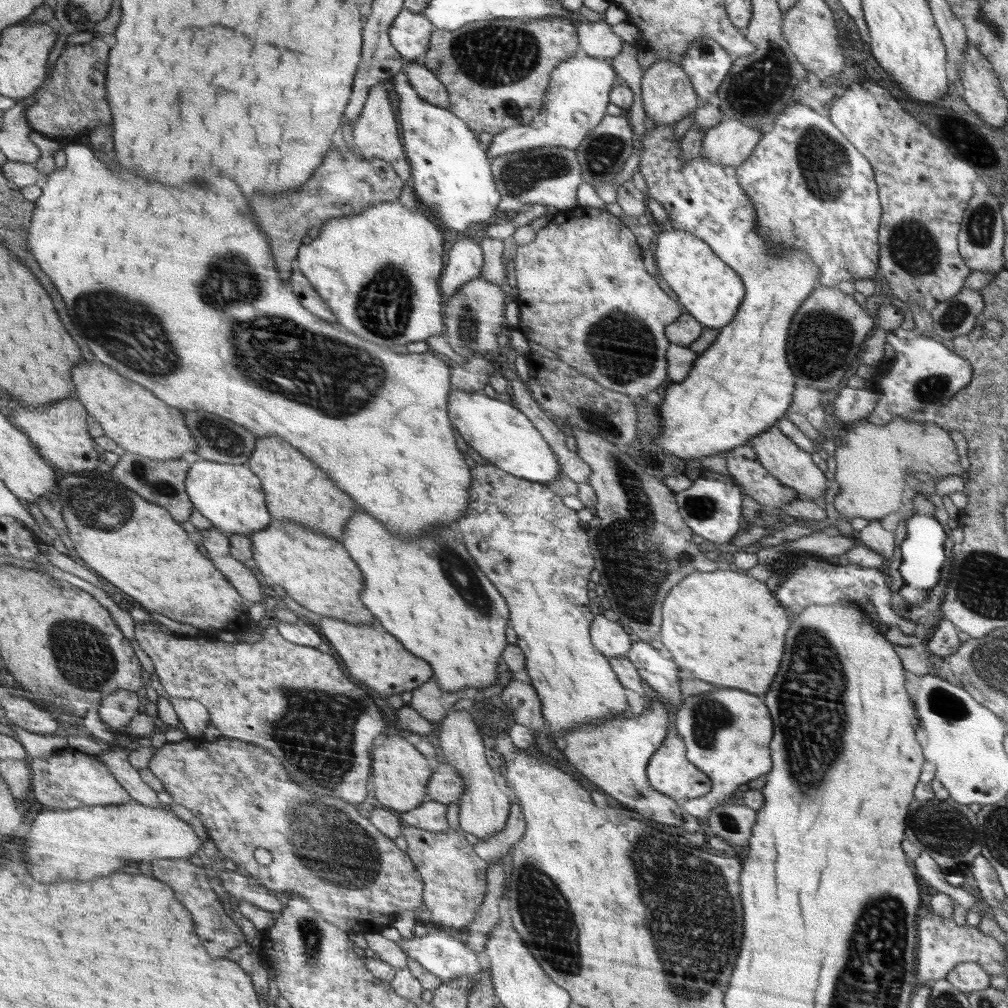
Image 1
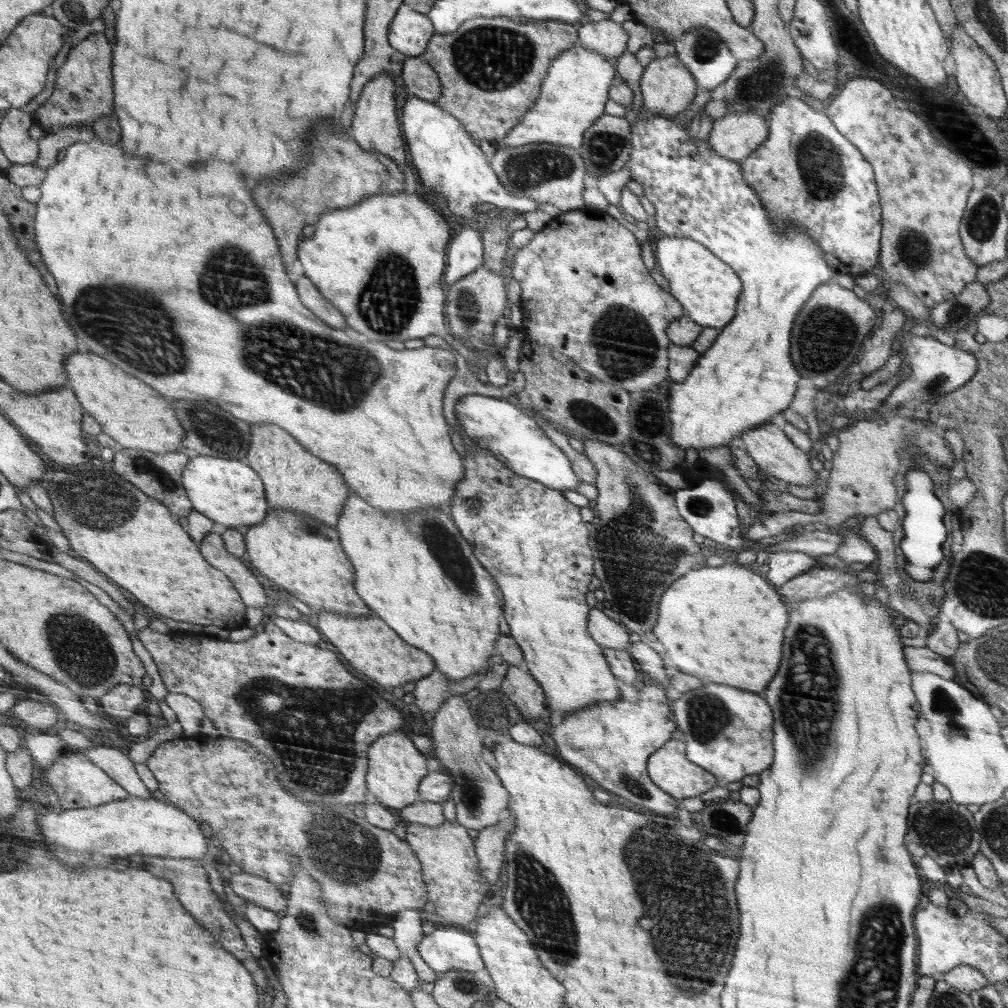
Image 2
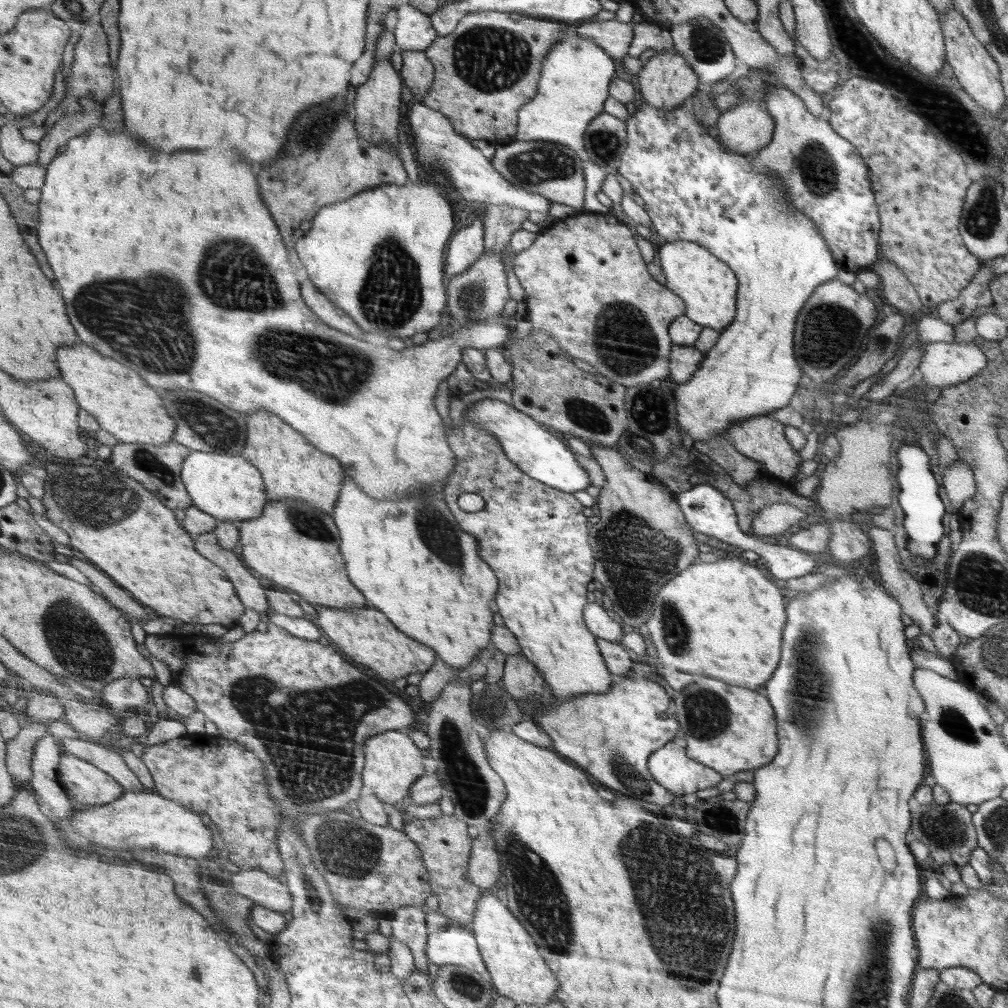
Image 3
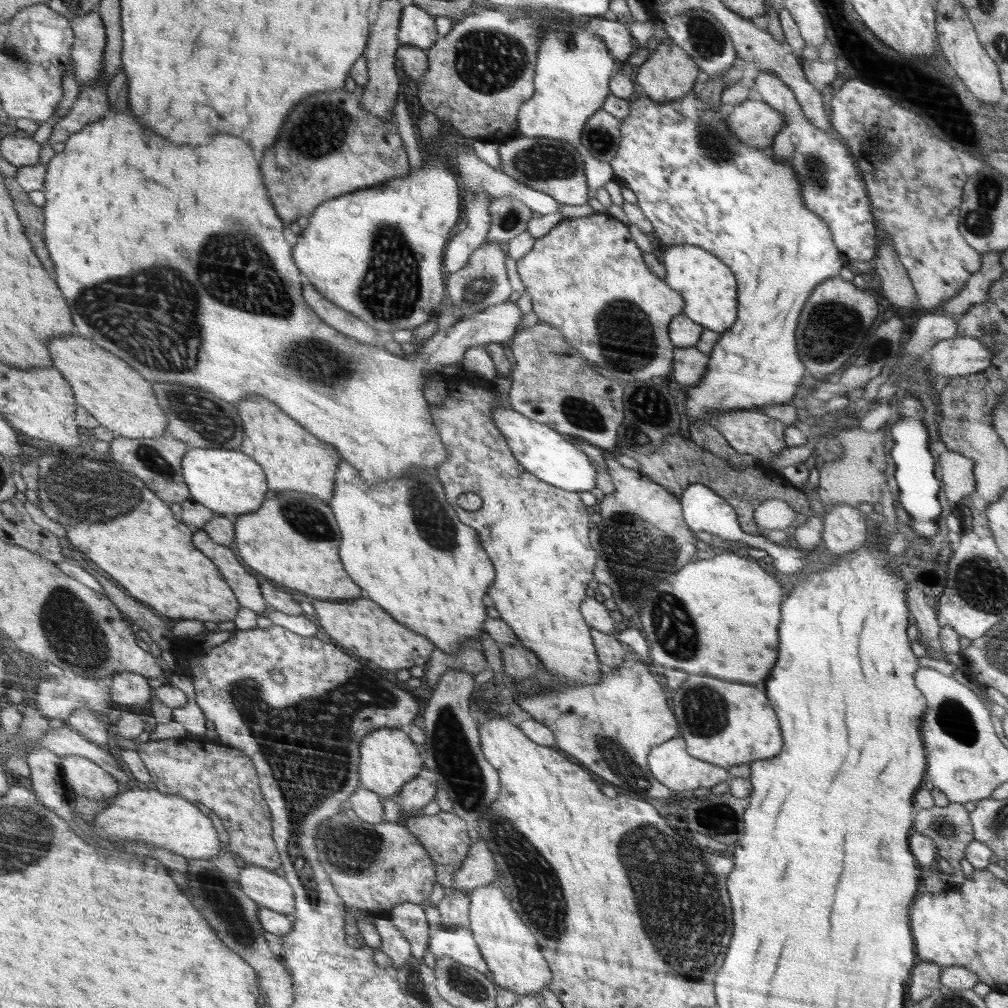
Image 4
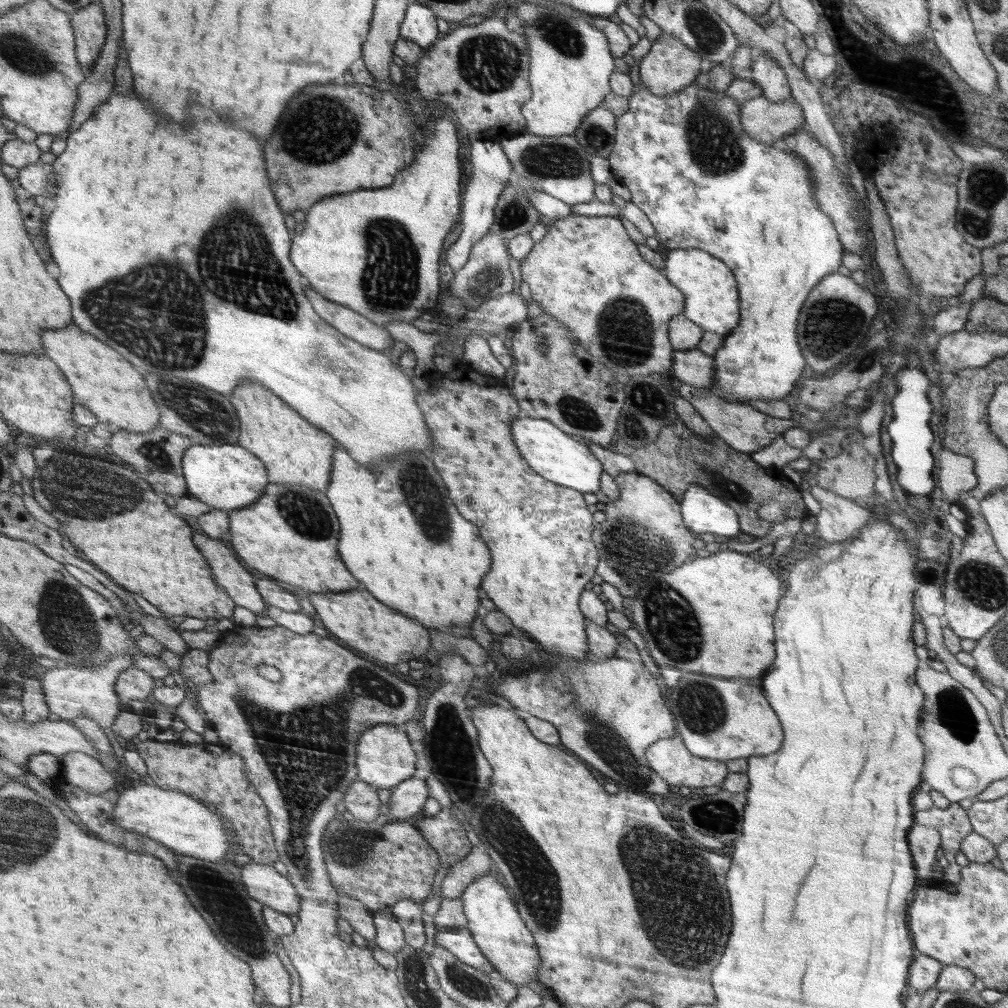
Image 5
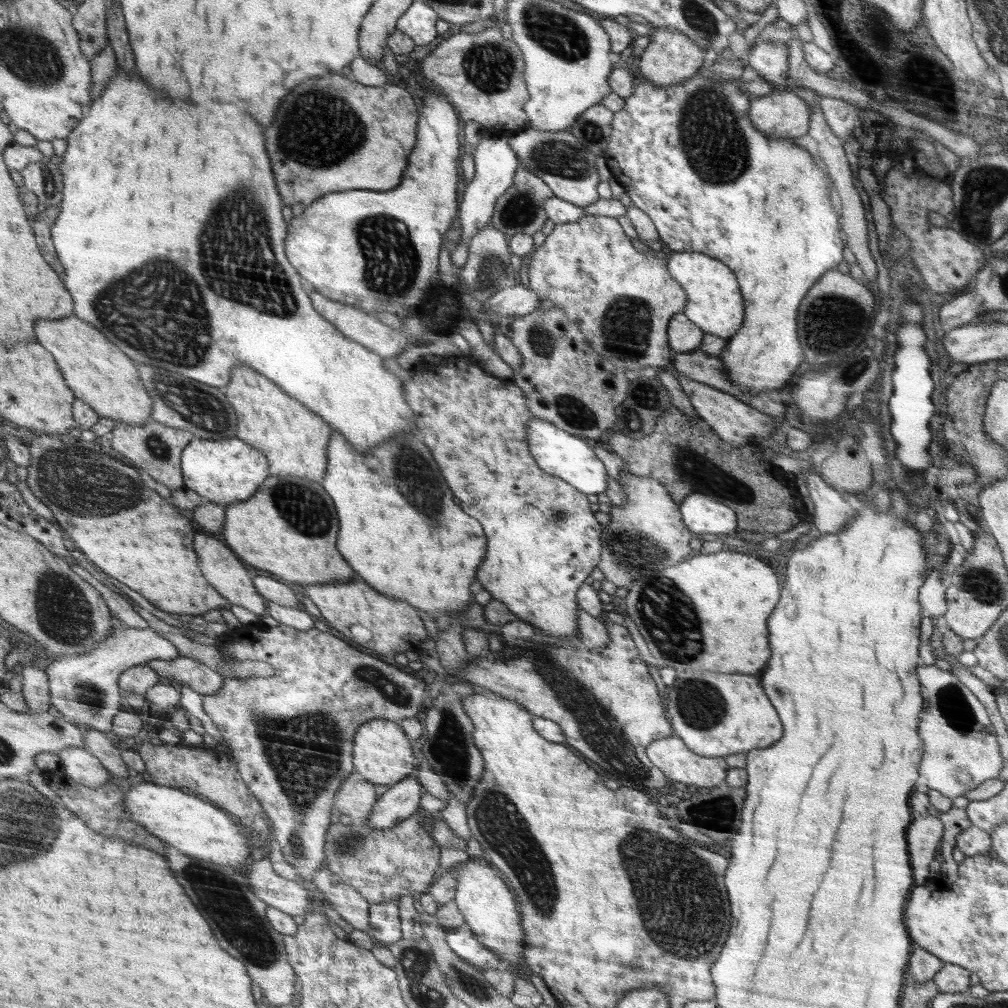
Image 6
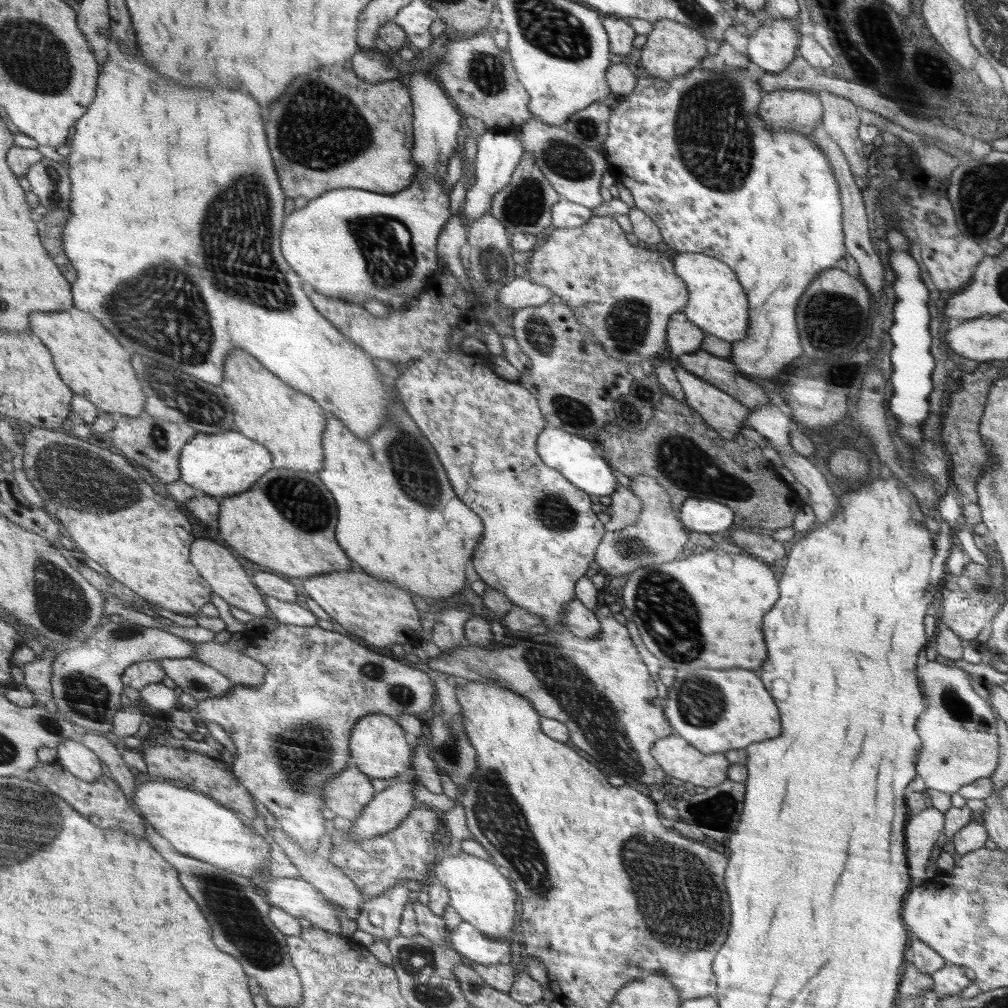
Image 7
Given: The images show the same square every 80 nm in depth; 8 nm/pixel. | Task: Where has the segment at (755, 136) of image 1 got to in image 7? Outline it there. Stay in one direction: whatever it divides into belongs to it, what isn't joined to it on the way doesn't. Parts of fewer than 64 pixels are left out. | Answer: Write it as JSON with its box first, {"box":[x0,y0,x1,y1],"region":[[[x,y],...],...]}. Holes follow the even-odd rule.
{"box":[758,90,823,136],"region":[[[776,90],[764,94],[758,113],[773,132],[793,130],[810,136],[821,124],[823,104],[816,91]]]}

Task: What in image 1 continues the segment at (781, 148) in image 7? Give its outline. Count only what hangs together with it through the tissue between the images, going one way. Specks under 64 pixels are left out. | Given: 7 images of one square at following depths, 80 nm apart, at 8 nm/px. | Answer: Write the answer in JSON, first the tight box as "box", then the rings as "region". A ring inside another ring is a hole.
{"box":[639,124,819,462],"region":[[[656,124],[656,127],[651,132],[645,132],[643,138],[641,138],[641,143],[643,148],[641,148],[641,153],[639,154],[639,167],[640,174],[644,177],[646,185],[648,186],[647,196],[654,200],[657,200],[663,206],[663,209],[667,212],[669,221],[666,225],[670,229],[681,230],[684,232],[692,233],[694,236],[700,237],[703,241],[706,241],[713,248],[714,252],[722,260],[728,260],[727,264],[732,264],[732,268],[736,268],[736,272],[741,276],[742,282],[746,285],[746,295],[740,303],[740,310],[738,314],[734,316],[734,320],[731,320],[726,327],[719,329],[718,336],[716,340],[699,355],[699,358],[695,360],[694,366],[691,368],[690,374],[687,379],[682,380],[678,383],[670,383],[665,390],[664,400],[662,406],[660,406],[660,417],[662,417],[662,429],[661,433],[653,440],[658,449],[666,455],[674,455],[679,457],[680,460],[684,462],[690,461],[690,459],[704,459],[704,457],[710,457],[714,455],[724,454],[727,451],[734,451],[734,449],[746,445],[746,442],[750,438],[755,438],[758,434],[763,434],[765,430],[772,427],[772,424],[782,418],[786,414],[786,410],[789,410],[790,402],[792,402],[792,392],[794,392],[794,373],[788,362],[786,362],[786,336],[788,336],[788,331],[790,330],[791,320],[794,313],[800,308],[800,305],[804,300],[808,298],[808,295],[814,288],[818,287],[817,280],[819,275],[819,270],[817,266],[810,260],[810,257],[800,250],[795,248],[794,250],[774,250],[770,246],[764,244],[764,239],[760,238],[756,234],[755,226],[758,224],[756,222],[756,211],[752,206],[751,200],[744,193],[743,186],[740,186],[738,181],[738,173],[735,171],[734,166],[726,166],[725,164],[714,164],[711,160],[705,158],[705,156],[697,156],[693,161],[688,161],[688,163],[682,162],[680,155],[680,140],[681,138],[674,137],[674,125],[672,124]]]}

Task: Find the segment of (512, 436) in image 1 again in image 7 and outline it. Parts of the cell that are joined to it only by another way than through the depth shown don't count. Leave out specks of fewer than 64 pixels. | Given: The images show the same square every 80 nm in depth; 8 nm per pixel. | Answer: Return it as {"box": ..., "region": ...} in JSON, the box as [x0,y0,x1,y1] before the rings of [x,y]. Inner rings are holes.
{"box":[538,423,618,497],"region":[[[547,423],[547,427],[543,429],[538,441],[539,456],[543,458],[544,464],[558,470],[572,484],[583,489],[589,495],[594,494],[598,497],[609,496],[611,492],[614,492],[618,484],[617,478],[612,474],[612,469],[607,460],[600,456],[598,444],[594,438],[576,436]]]}

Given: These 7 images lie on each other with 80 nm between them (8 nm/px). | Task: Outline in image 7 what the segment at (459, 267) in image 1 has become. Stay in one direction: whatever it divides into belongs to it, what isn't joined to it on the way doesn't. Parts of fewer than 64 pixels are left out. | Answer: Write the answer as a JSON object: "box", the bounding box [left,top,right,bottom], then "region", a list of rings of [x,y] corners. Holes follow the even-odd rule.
{"box":[460,130,525,226],"region":[[[486,130],[483,135],[477,137],[477,142],[476,184],[467,190],[463,208],[460,209],[466,226],[484,216],[484,213],[491,208],[493,196],[508,185],[511,174],[525,153],[521,142],[517,139],[517,131],[496,132]]]}

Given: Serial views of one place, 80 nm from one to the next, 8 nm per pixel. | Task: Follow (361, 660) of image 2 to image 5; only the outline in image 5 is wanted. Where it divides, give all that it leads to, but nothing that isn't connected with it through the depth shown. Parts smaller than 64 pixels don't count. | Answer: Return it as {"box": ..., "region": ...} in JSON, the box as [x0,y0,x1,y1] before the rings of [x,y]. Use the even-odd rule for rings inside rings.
{"box":[308,586,430,667],"region":[[[362,586],[346,592],[308,592],[308,598],[317,610],[316,617],[322,626],[351,647],[352,652],[364,652],[388,667],[394,667],[399,662],[408,663],[412,659],[425,659],[424,654],[430,648],[426,627],[376,600]]]}

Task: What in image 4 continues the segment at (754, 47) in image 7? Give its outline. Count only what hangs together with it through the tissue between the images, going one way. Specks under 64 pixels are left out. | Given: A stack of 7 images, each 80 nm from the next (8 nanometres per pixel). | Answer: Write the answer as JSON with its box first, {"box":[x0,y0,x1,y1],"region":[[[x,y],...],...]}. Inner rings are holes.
{"box":[753,70,876,262],"region":[[[760,70],[753,88],[762,95],[762,100],[779,109],[786,116],[786,127],[775,136],[769,151],[778,161],[790,164],[798,174],[803,184],[803,200],[812,212],[820,214],[830,225],[834,243],[839,249],[843,259],[860,260],[866,262],[874,258],[876,252],[876,228],[874,218],[870,212],[870,202],[864,190],[862,180],[858,178],[858,165],[854,156],[852,159],[846,155],[844,141],[822,132],[817,126],[808,122],[803,109],[795,97],[794,90],[774,72]]]}

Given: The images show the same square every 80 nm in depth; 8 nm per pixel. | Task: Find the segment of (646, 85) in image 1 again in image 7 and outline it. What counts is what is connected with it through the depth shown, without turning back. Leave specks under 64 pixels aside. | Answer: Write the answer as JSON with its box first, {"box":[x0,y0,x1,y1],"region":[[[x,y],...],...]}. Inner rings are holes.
{"box":[640,19,708,80],"region":[[[660,19],[653,24],[653,30],[646,36],[646,45],[640,49],[642,67],[646,74],[664,80],[684,76],[692,71],[696,64],[700,64],[700,60],[708,52],[704,42],[706,38],[694,28],[684,26],[675,20]]]}

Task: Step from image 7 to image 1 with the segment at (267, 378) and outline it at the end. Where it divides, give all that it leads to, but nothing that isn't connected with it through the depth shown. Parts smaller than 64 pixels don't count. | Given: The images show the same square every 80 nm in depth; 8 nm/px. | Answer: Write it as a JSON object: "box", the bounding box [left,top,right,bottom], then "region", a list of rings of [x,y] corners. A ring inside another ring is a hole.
{"box":[246,434,356,540],"region":[[[269,434],[256,438],[254,453],[246,465],[262,481],[271,519],[292,521],[334,540],[343,538],[344,528],[356,510],[356,502],[348,494],[340,492],[334,482],[328,480],[330,476],[327,472],[300,453],[300,450],[292,447],[281,436]]]}

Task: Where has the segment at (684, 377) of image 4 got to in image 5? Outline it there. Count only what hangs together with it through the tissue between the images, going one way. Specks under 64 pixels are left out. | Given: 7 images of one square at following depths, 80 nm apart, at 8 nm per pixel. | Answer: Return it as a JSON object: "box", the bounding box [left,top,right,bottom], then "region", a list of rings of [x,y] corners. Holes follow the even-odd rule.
{"box":[671,348,716,389],"region":[[[698,348],[676,351],[671,377],[675,383],[686,383],[700,389],[716,384],[714,356]]]}

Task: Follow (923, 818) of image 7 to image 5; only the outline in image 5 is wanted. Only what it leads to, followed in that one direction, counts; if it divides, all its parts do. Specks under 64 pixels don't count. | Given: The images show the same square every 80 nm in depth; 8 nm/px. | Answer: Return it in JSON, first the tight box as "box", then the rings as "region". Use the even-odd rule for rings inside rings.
{"box":[908,823,940,879],"region":[[[916,823],[908,835],[912,856],[915,856],[916,872],[919,878],[928,879],[931,876],[932,865],[936,860],[936,852],[940,848],[940,835],[933,828]]]}

